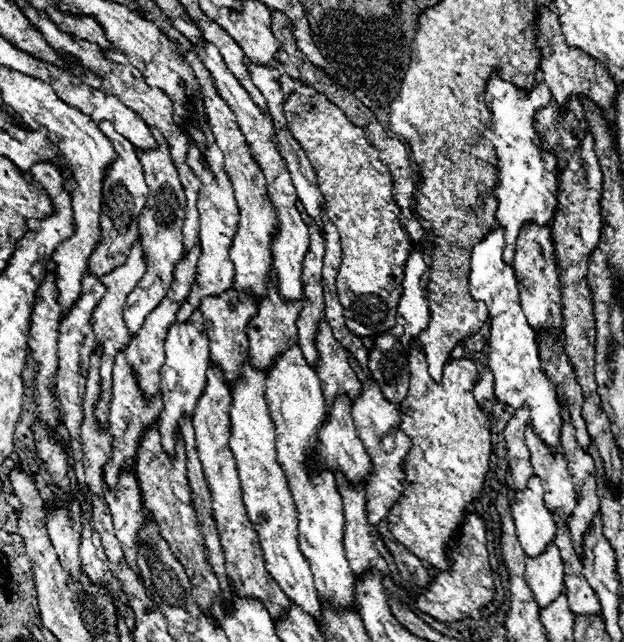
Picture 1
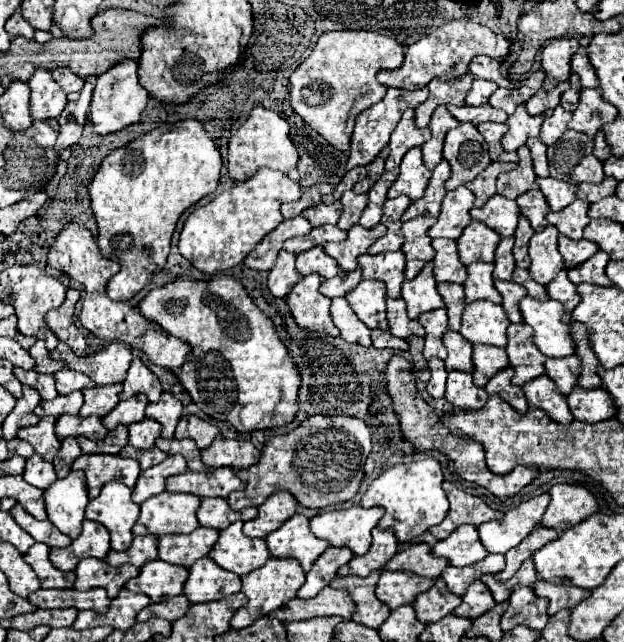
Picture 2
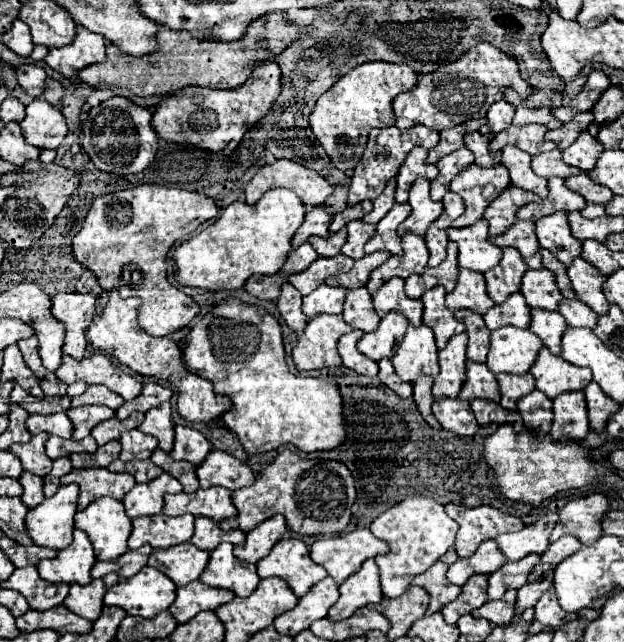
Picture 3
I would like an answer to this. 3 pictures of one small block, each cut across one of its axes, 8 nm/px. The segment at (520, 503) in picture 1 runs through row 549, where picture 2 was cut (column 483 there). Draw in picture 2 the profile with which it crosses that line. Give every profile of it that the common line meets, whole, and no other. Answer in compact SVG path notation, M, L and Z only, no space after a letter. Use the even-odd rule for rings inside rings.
M540 494L522 502L518 508L508 510L504 518L480 524L478 534L484 548L490 554L506 554L512 546L520 544L520 540L538 526L548 502L550 496Z

